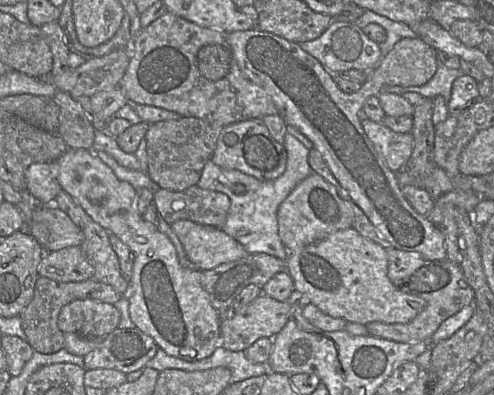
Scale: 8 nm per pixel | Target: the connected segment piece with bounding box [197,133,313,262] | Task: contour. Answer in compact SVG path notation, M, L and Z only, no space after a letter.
M286 133L283 146L287 152L286 169L275 180L260 181L237 170L223 169L210 160L205 164L197 186L229 197L231 205L226 223L221 229L242 244L248 253L265 253L286 262L289 251L278 235L278 208L292 190L313 171L308 164L309 150L298 139Z

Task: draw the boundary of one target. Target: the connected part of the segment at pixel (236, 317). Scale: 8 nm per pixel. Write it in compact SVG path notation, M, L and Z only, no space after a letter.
M263 293L220 324L220 345L230 351L245 351L258 339L273 338L286 324L291 301L277 301Z

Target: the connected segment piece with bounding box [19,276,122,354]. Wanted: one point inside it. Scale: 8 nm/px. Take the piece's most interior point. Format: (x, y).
(39, 318)

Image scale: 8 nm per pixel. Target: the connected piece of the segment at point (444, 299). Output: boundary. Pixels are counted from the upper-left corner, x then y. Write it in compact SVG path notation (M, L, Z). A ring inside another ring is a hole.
M386 249L388 260L388 278L391 283L407 294L415 295L425 301L425 306L407 323L371 322L366 324L368 335L395 342L416 344L429 341L440 324L474 302L474 292L467 282L459 264L445 260L429 260L418 252Z

